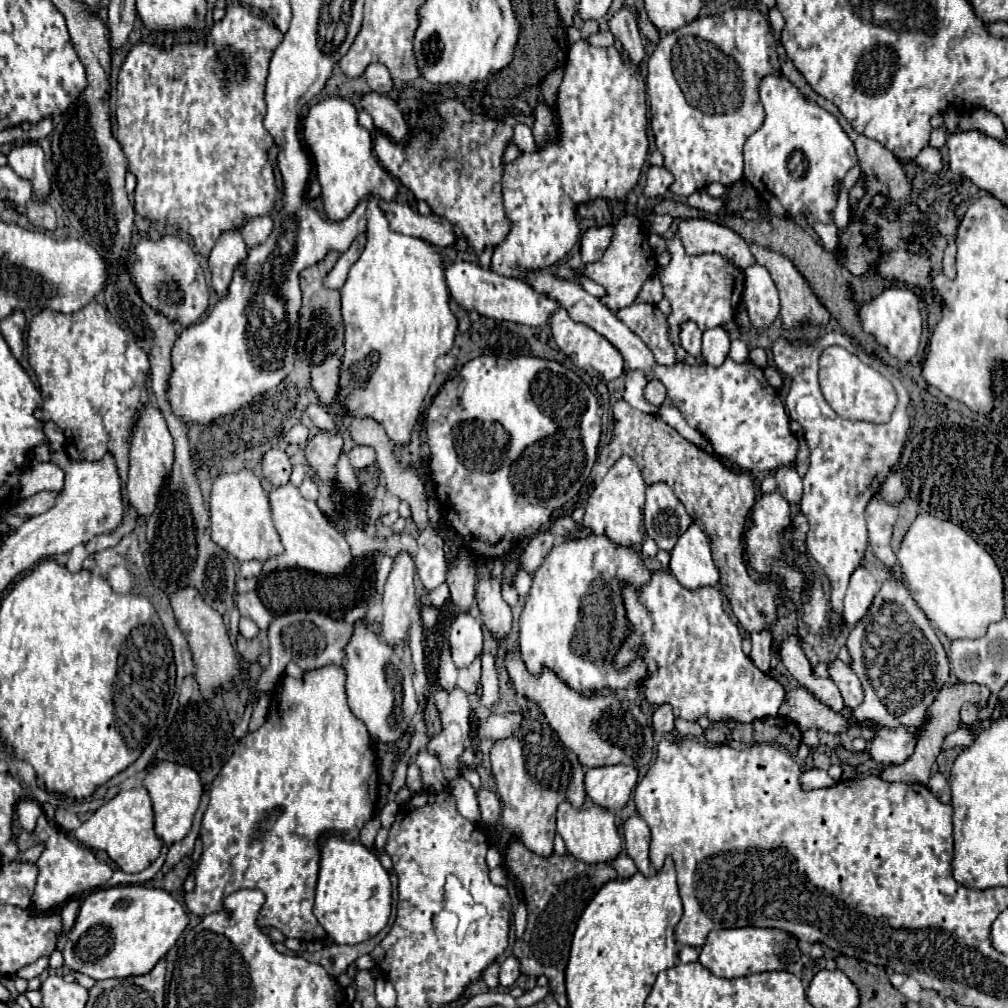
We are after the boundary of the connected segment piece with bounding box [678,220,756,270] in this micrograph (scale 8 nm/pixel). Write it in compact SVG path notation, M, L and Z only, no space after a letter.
M682 220L678 224L678 236L688 254L716 252L730 264L744 270L756 264L746 240L726 226L710 220Z

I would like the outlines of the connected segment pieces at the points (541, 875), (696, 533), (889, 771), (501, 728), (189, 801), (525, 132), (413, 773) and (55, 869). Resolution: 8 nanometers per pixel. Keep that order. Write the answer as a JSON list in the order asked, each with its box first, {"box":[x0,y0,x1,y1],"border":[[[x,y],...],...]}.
[{"box":[504,842,620,1006],"border":[[[522,842],[510,844],[506,858],[504,858],[504,866],[520,882],[520,886],[524,890],[524,898],[528,902],[528,926],[526,926],[526,932],[522,934],[522,938],[516,940],[512,954],[522,962],[522,974],[526,974],[526,976],[544,974],[548,978],[548,988],[550,988],[552,996],[556,998],[556,1002],[560,1006],[566,1006],[568,1000],[566,1000],[566,988],[564,988],[564,970],[568,964],[568,952],[570,952],[570,942],[572,942],[572,934],[576,930],[576,924],[578,924],[584,908],[596,896],[596,892],[608,880],[618,880],[620,876],[616,874],[616,870],[610,864],[584,864],[584,862],[572,858],[570,854],[566,856],[566,860],[562,856],[556,856],[556,854],[552,854],[550,858],[536,856]]]},{"box":[670,524,718,588],"border":[[[696,524],[678,538],[670,556],[670,572],[684,588],[718,586],[718,568],[710,554],[710,542]]]},{"box":[880,684,988,784],"border":[[[954,684],[950,688],[942,688],[940,696],[936,696],[936,700],[932,702],[932,708],[928,708],[928,720],[924,720],[924,724],[920,724],[920,728],[916,730],[916,748],[910,760],[906,760],[900,766],[892,766],[892,768],[884,768],[880,772],[880,778],[884,782],[908,782],[908,784],[928,784],[930,778],[930,768],[936,760],[936,756],[940,754],[944,736],[958,730],[960,728],[960,706],[970,702],[976,706],[986,706],[986,694],[988,688],[980,686],[980,684]]]},{"box":[476,710,528,740],"border":[[[516,710],[510,714],[494,714],[476,728],[476,736],[492,740],[508,738],[512,736],[512,732],[516,732],[516,728],[520,728],[520,720],[524,720],[524,716],[528,716],[526,710]]]},{"box":[144,762,202,844],"border":[[[158,762],[156,766],[146,770],[144,788],[150,792],[152,806],[154,806],[154,820],[156,820],[156,834],[164,840],[164,844],[174,844],[182,840],[190,826],[194,812],[198,810],[200,796],[202,796],[202,780],[194,768],[176,762]]]},{"box":[512,124,538,152],"border":[[[516,124],[514,126],[512,144],[516,144],[522,152],[536,152],[538,150],[536,142],[534,142],[534,136],[532,136],[532,130],[526,124]]]},{"box":[406,764,422,792],"border":[[[410,764],[408,766],[408,778],[406,778],[406,784],[412,792],[418,792],[422,790],[422,778],[420,778],[420,768],[416,764]]]},{"box":[18,814,112,912],"border":[[[42,814],[38,818],[36,830],[32,834],[22,832],[18,838],[18,848],[20,852],[24,852],[26,848],[44,842],[46,850],[42,852],[42,856],[38,858],[38,868],[40,868],[40,876],[36,882],[36,890],[32,896],[32,904],[38,912],[48,912],[52,908],[58,908],[62,904],[66,904],[70,898],[78,896],[80,892],[92,890],[96,886],[102,886],[106,880],[110,880],[112,876],[112,868],[108,864],[102,864],[94,852],[90,848],[86,848],[84,844],[80,844],[72,834],[58,830],[56,826],[52,826],[46,816]]]}]

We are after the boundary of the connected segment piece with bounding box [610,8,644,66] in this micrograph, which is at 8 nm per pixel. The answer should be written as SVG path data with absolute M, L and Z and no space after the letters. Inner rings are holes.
M622 8L610 20L610 32L614 34L616 40L620 40L620 44L624 48L624 52L628 54L630 62L640 66L640 62L644 58L644 46L642 46L642 40L640 40L640 30L638 30L636 16L628 8Z

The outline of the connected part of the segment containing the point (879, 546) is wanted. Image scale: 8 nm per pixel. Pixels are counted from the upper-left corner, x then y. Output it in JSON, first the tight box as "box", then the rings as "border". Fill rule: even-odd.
{"box":[865,495,897,566],"border":[[[876,495],[871,498],[865,509],[869,544],[872,544],[874,554],[886,566],[892,566],[896,562],[896,556],[890,548],[890,538],[892,538],[897,517],[897,507],[886,501],[879,500]]]}

